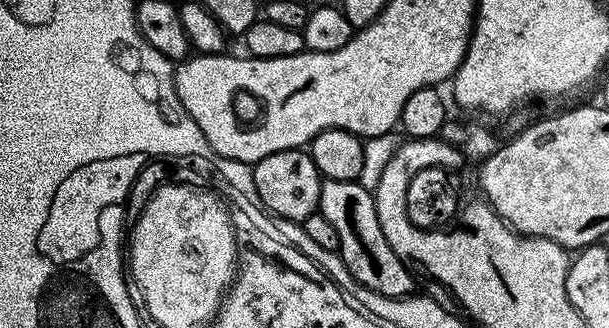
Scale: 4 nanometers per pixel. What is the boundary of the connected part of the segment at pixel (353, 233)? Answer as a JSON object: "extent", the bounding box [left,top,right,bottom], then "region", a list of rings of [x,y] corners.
{"extent":[321,179,414,297],"region":[[[322,179],[321,215],[335,226],[339,234],[341,261],[347,270],[367,290],[384,296],[408,297],[413,288],[414,273],[406,264],[387,246],[387,238],[383,238],[383,226],[379,226],[379,214],[375,210],[373,192],[365,189],[358,181],[335,182]]]}

